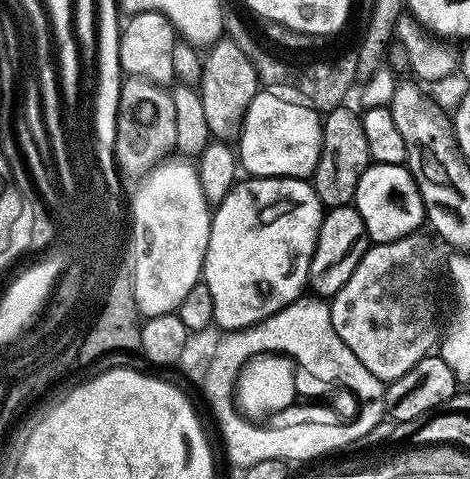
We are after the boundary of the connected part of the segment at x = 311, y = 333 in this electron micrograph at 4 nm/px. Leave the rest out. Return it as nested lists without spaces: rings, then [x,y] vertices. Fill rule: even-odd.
[[[301,297],[269,319],[242,331],[222,331],[213,325],[189,334],[182,348],[179,370],[184,370],[185,377],[200,390],[199,394],[208,402],[210,409],[214,409],[214,417],[218,417],[220,427],[226,427],[222,431],[228,431],[228,423],[242,423],[234,419],[230,407],[234,373],[246,355],[262,349],[290,351],[290,359],[314,377],[312,381],[306,381],[306,413],[302,413],[298,429],[298,449],[302,447],[302,461],[319,460],[316,451],[322,451],[328,457],[343,447],[355,445],[362,433],[370,433],[374,425],[386,418],[385,380],[374,377],[374,373],[370,373],[370,369],[366,369],[366,365],[350,353],[350,345],[346,345],[346,341],[338,337],[338,329],[334,329],[331,306],[323,298]],[[348,402],[360,404],[345,423],[336,419],[324,421],[331,417],[332,411],[336,415],[342,414],[344,403]]]

